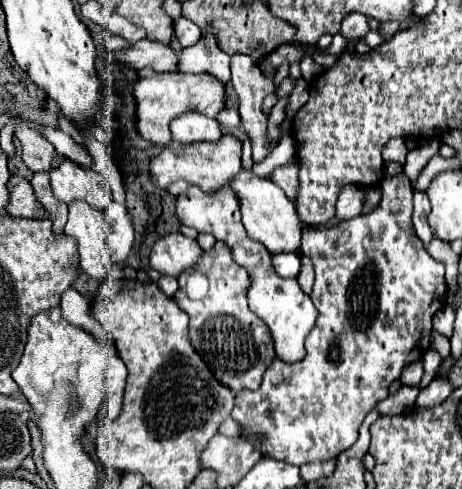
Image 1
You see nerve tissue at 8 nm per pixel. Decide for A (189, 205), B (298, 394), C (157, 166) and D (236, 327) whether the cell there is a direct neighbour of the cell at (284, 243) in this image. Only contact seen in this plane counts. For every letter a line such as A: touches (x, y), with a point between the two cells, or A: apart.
A: touches (244, 226)
B: touches (301, 239)
C: touches (234, 177)
D: apart

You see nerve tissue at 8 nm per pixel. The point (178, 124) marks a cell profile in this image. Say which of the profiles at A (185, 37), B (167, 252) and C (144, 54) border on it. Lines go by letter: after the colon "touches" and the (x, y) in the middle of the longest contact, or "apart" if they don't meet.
A: apart
B: apart
C: apart

